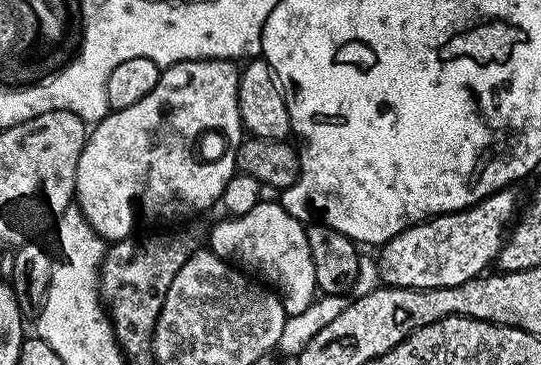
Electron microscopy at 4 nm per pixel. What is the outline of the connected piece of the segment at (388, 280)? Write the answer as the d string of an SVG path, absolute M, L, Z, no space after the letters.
M506 189L480 199L473 207L450 215L434 215L409 227L380 248L376 256L380 282L386 287L431 289L471 281L496 260L518 211L516 193Z

